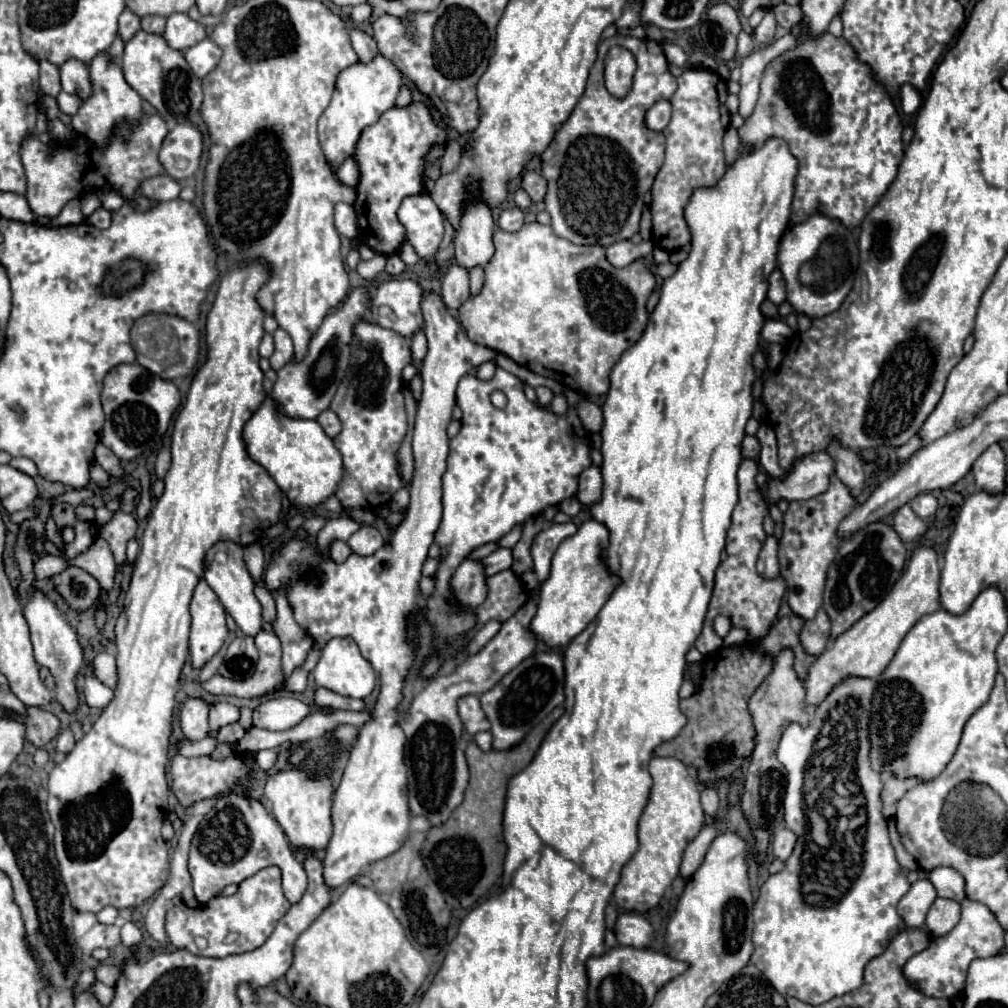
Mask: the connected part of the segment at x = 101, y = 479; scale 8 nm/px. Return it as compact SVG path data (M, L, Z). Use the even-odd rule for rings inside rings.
M93 462L93 466L91 466L91 480L99 486L99 488L109 488L109 474L97 464L97 462Z

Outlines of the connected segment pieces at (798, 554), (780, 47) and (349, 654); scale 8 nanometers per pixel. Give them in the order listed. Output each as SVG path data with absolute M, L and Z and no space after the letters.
M833 474L827 492L811 500L791 502L789 510L785 512L783 536L779 542L779 564L781 564L781 576L787 582L789 608L803 620L811 620L823 604L827 568L833 562L841 542L837 536L837 526L853 508L855 508L855 498L851 496L849 488Z
M787 34L779 40L775 40L771 46L765 46L757 52L753 52L751 56L743 58L741 62L741 92L739 92L739 114L743 118L749 118L753 108L755 108L755 102L757 102L757 96L759 96L759 82L761 82L761 76L763 76L763 70L765 66L779 54L783 54L785 50L793 48L797 44L797 36L793 34Z
M333 638L325 644L323 654L321 654L321 658L313 670L313 678L315 678L317 686L327 688L327 690L341 694L341 696L349 696L349 698L367 698L377 684L375 670L361 656L359 646L351 638Z

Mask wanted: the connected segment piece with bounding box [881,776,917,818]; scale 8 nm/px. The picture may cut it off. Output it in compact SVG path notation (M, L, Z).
M891 776L887 782L883 782L883 792L881 792L881 800L883 800L883 816L885 818L893 818L895 816L895 806L897 802L903 798L903 794L917 786L915 778L907 778L907 780L899 780L895 776Z

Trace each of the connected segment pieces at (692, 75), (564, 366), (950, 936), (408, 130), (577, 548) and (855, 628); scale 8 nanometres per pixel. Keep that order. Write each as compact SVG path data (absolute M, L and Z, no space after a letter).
M689 68L679 78L679 88L673 94L673 116L663 130L667 138L665 162L651 188L651 216L653 216L653 242L667 252L679 250L691 242L691 232L685 222L683 210L697 188L715 186L725 172L723 134L731 122L725 108L727 84L707 68Z
M539 222L525 224L513 234L497 230L495 236L497 252L485 266L483 290L459 308L459 320L469 340L509 356L535 374L555 378L559 384L573 388L581 396L605 394L611 368L647 328L647 300L657 284L653 272L641 260L635 260L627 268L615 268L607 262L605 248L599 248L597 244L571 244L569 240L555 236L551 226Z
M965 898L959 924L951 932L931 938L931 942L925 950L907 961L903 973L907 982L913 988L921 990L925 996L955 998L965 988L965 976L967 976L967 968L969 968L971 960L999 954L1005 946L1003 934L1005 934L1005 930L1001 928L1001 924L995 920L993 912L985 904Z
M421 102L407 108L391 108L377 124L363 130L355 150L355 158L361 168L361 182L357 186L355 200L361 242L385 256L399 252L399 246L405 242L405 228L397 220L399 204L405 196L423 192L425 154L433 144L445 142L445 130L435 126L427 106Z
M587 520L575 536L569 536L559 544L553 560L551 574L541 584L537 612L529 624L529 630L535 638L543 640L549 648L567 646L587 624L597 616L599 608L607 602L607 596L619 584L617 576L611 576L599 556L599 552L609 544L609 532L603 524L595 520Z
M917 548L905 568L905 574L895 582L893 590L883 598L883 602L867 612L867 616L863 616L863 620L857 620L847 632L843 632L843 636L835 638L835 644L831 640L831 644L827 646L827 650L815 660L815 664L811 664L809 674L805 678L805 704L807 706L819 706L825 698L827 692L831 692L831 688L835 688L835 684L841 684L843 680L847 680L847 676L863 676L863 678L877 678L887 664L891 662L891 658L895 656L901 640L905 638L905 634L917 624L919 618L933 614L939 610L939 562L937 562L937 552L931 548Z

